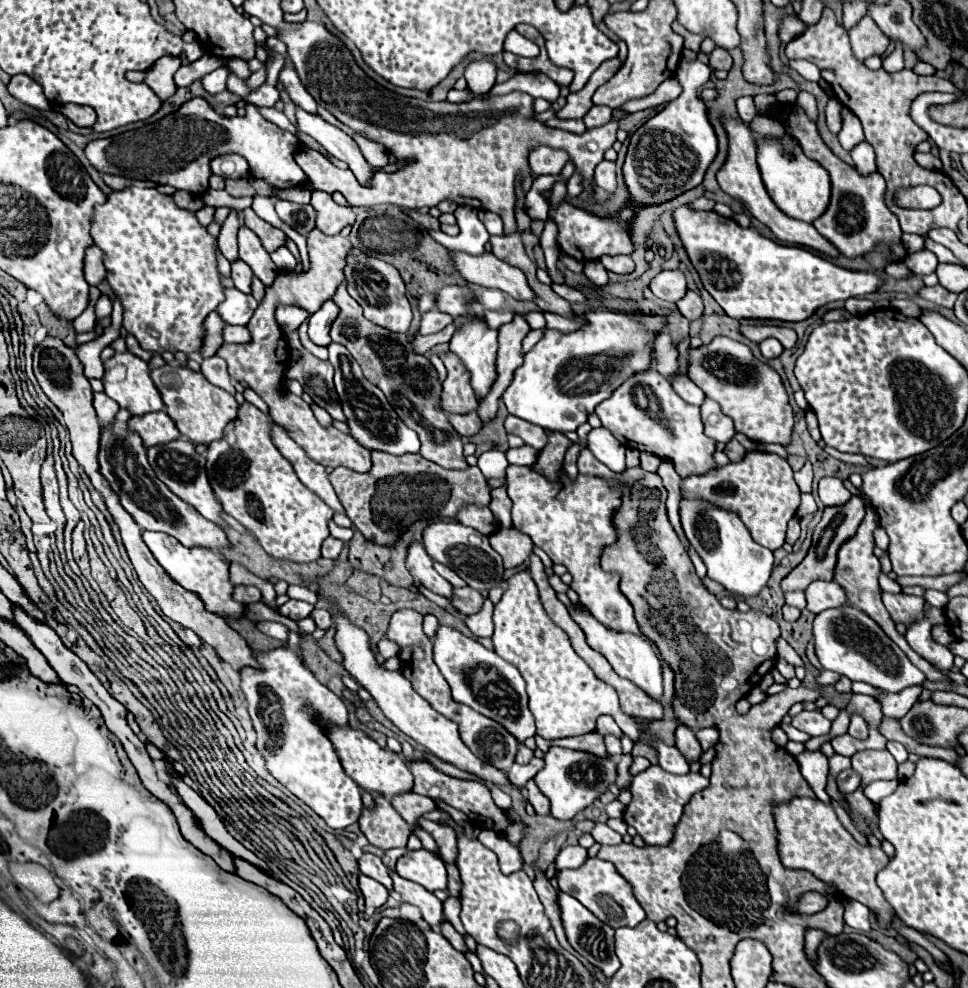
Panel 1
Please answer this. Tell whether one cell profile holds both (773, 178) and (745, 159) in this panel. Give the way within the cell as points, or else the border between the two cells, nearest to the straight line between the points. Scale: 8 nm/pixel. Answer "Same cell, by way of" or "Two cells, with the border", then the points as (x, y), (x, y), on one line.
Two cells, with the border (758, 141), (758, 166), (770, 198), (785, 215), (812, 224)

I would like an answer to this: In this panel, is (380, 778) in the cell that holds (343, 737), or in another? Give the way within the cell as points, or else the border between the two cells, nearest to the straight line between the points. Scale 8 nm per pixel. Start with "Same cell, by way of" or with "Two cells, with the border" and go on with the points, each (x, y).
Same cell, by way of (363, 761)

